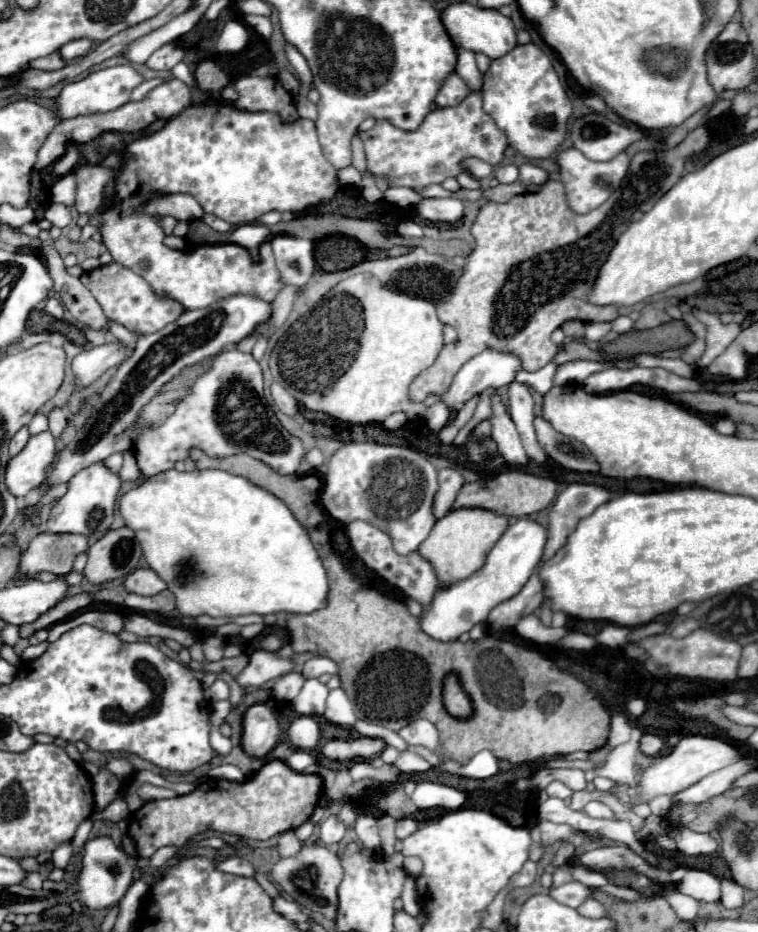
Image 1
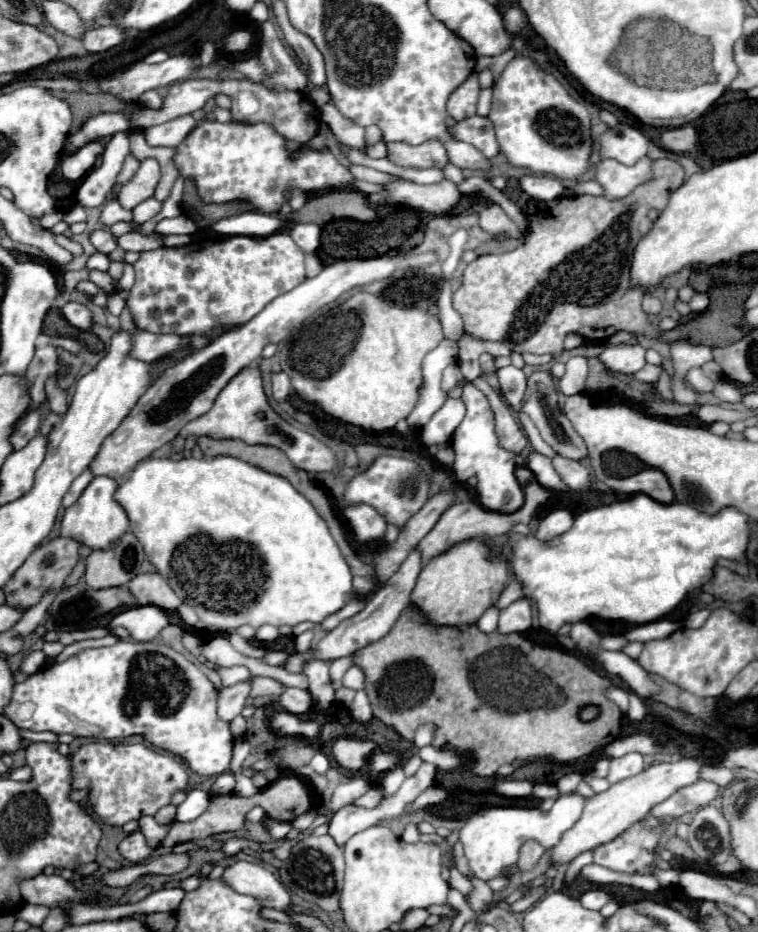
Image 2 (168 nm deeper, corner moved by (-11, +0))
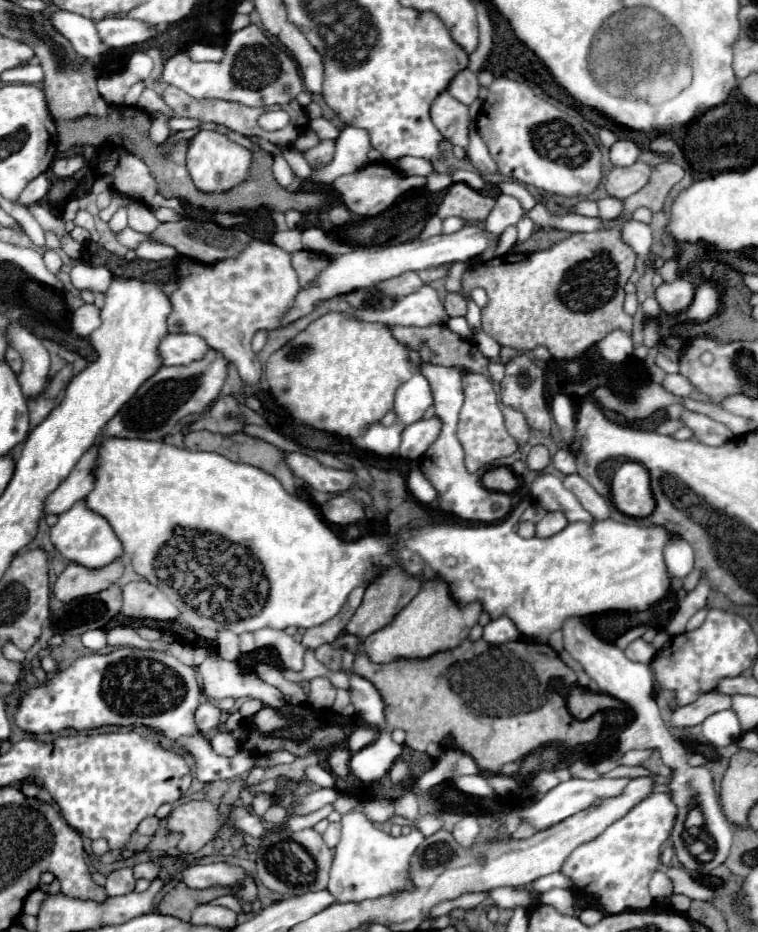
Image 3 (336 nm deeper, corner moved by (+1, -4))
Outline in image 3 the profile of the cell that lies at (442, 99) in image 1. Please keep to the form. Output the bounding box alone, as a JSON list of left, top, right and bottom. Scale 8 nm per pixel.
[430,91,468,147]

